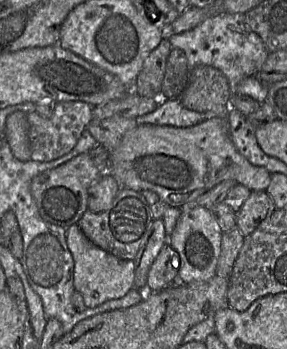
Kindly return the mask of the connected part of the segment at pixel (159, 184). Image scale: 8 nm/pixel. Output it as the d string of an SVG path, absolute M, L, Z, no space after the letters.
M211 116L190 127L137 124L109 154L108 173L123 188L154 191L168 206L182 206L218 183L234 180L251 191L266 190L271 173L251 164L235 148L227 120Z

